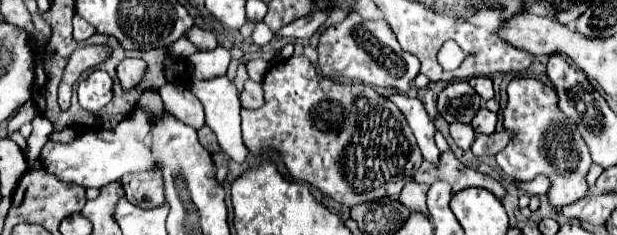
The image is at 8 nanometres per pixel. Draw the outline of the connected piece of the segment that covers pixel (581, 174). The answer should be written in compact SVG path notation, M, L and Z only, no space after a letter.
M515 78L507 86L507 94L509 102L503 110L503 126L515 136L509 146L497 154L501 170L517 180L533 180L537 174L549 176L551 190L547 192L547 198L557 208L581 200L587 192L585 176L591 166L591 156L575 122L559 112L553 88L535 78Z

